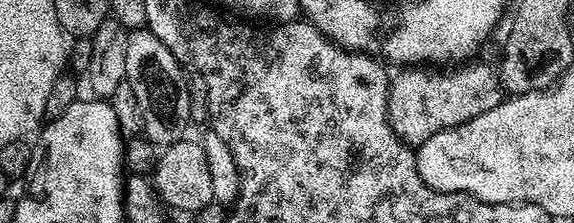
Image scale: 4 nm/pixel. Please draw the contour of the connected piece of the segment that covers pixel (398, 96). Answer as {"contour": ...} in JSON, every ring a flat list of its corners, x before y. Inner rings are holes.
{"contour":[[465,61,460,65,450,66,448,69,434,69,429,65,409,65,389,80,387,93,387,117,391,129,401,140,416,149,427,141,427,137,435,137,443,129,451,129,455,125,463,125,471,121,471,117,479,117,479,113,487,113,487,109,495,109,503,98,503,88,498,72,493,71,485,63]]}

